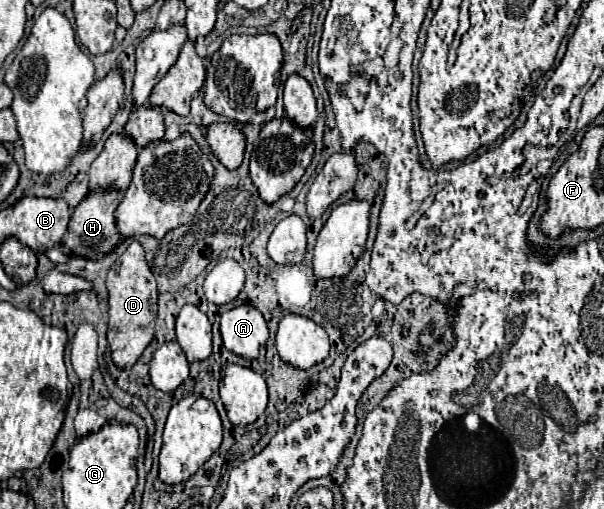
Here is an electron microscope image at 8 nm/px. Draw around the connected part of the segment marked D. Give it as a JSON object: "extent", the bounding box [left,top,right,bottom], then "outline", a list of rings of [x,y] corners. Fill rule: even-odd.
{"extent":[106,240,159,368],"outline":[[[134,240],[128,250],[118,258],[118,262],[110,268],[106,286],[110,294],[108,344],[112,350],[112,360],[118,368],[132,368],[154,336],[159,296],[154,274],[144,260],[144,248],[140,246],[140,242]]]}

